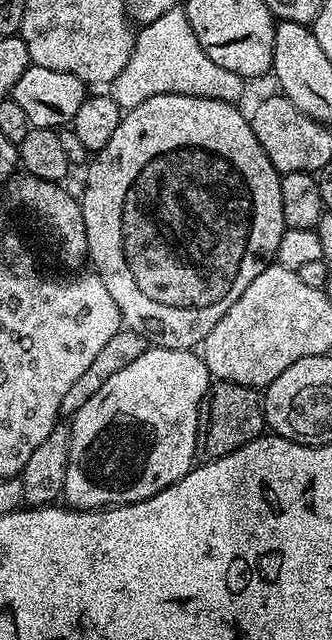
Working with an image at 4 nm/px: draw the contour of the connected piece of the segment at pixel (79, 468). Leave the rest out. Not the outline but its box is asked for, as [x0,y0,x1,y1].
[61,348,211,509]

